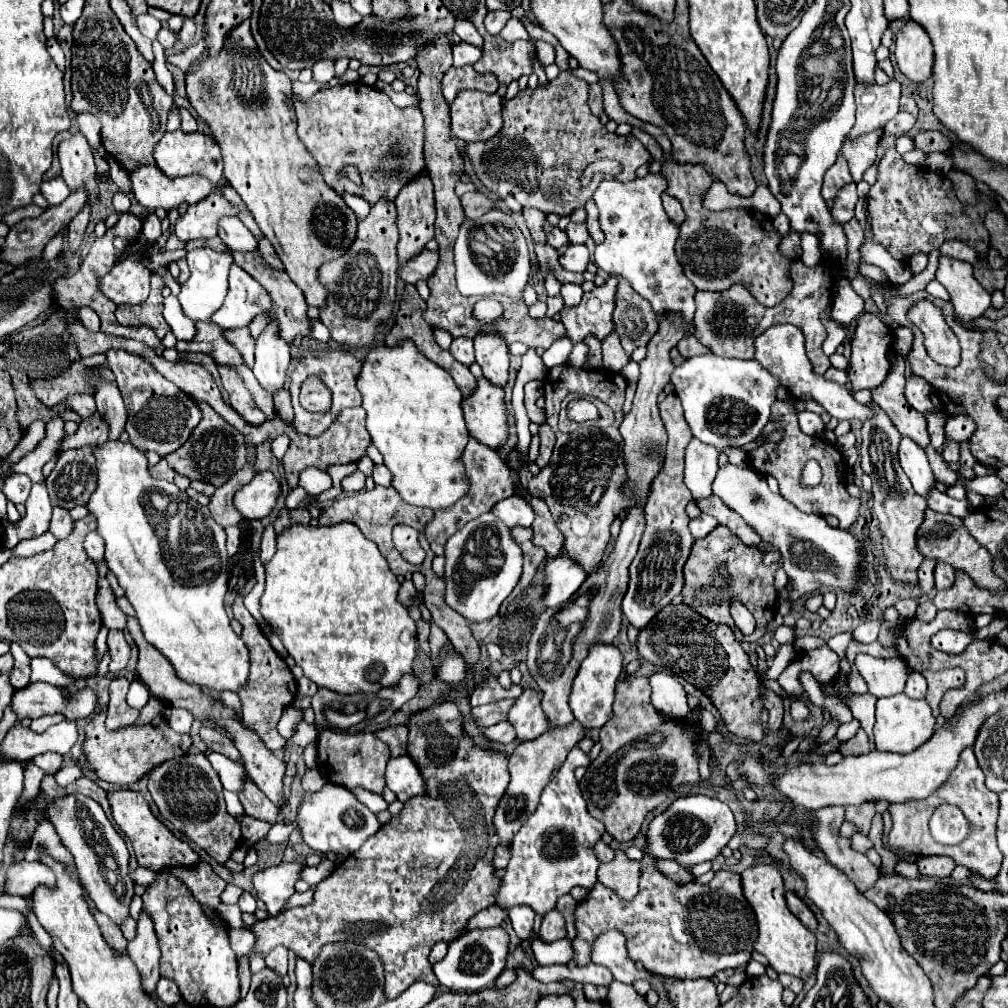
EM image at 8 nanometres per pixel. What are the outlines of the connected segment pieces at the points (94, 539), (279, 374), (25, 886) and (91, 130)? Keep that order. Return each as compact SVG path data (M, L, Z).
M90 532L90 534L86 536L86 540L84 540L84 550L86 550L86 554L88 554L94 562L102 560L102 556L104 556L104 540L100 538L98 532Z
M268 318L264 332L256 340L256 364L252 368L264 390L274 394L288 380L290 346L278 332L276 318Z
M12 862L6 872L6 882L2 892L8 896L30 896L36 888L36 884L56 884L56 876L48 872L40 862Z
M76 114L76 122L80 126L80 132L88 138L88 144L92 146L92 150L96 150L102 144L100 142L100 120L90 114Z

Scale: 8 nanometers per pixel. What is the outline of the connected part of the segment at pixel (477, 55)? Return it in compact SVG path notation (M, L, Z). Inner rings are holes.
M458 42L454 46L454 66L462 68L466 64L476 64L478 60L482 58L482 48L476 48L476 46L470 46L466 42Z

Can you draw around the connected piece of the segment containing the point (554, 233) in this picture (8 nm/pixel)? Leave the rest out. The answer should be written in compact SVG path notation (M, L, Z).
M544 222L544 234L546 234L546 244L550 244L552 248L560 248L560 246L564 246L568 242L566 232L562 232L556 226L550 226L548 222Z

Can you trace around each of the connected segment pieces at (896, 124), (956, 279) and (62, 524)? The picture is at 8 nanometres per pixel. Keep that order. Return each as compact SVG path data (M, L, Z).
M898 112L886 126L884 126L884 132L886 134L906 134L910 128L914 126L914 118L908 114L908 112Z
M940 256L936 280L950 292L954 314L962 322L970 322L990 308L990 292L974 278L974 270L968 262Z
M56 508L52 510L52 520L50 520L50 532L60 540L64 536L68 536L72 532L72 518L68 514L68 510L62 510L62 508Z

